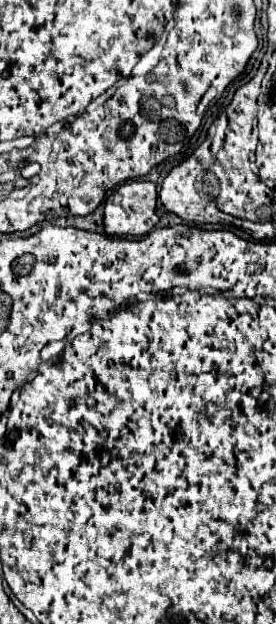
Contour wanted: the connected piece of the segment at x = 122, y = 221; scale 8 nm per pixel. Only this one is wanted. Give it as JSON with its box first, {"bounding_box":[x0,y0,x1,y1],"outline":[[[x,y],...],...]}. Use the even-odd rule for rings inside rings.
{"bounding_box":[103,182,157,236],"outline":[[[125,182],[105,200],[103,226],[107,236],[143,236],[157,222],[157,190],[153,182]]]}

